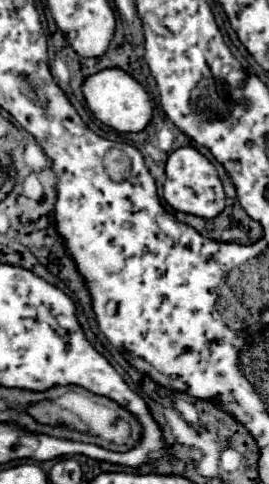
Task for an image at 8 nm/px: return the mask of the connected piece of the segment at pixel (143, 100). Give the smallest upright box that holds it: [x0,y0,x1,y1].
[83,70,153,132]

